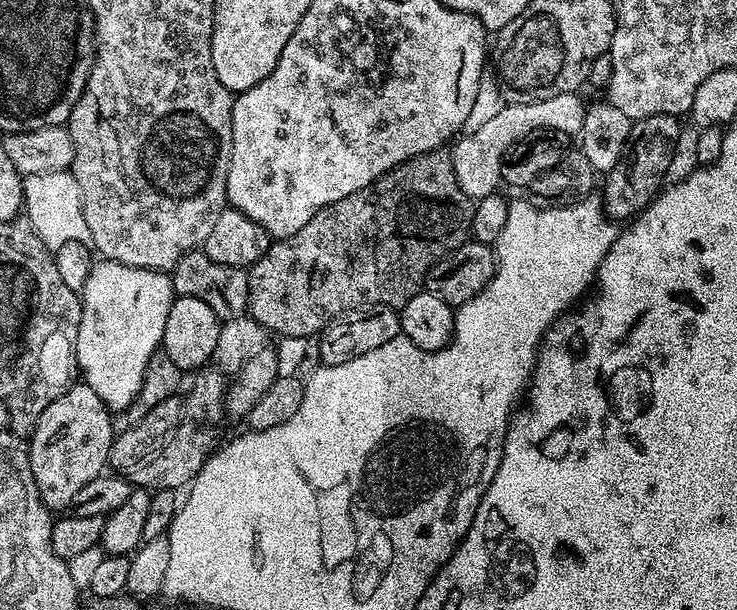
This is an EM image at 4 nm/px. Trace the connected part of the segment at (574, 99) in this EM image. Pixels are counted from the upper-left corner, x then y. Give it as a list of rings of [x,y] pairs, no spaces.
[[[556,92],[554,98],[545,100],[525,104],[505,103],[498,110],[498,114],[494,114],[494,118],[478,126],[478,130],[465,131],[450,148],[458,186],[462,186],[464,193],[474,202],[486,198],[486,194],[501,187],[500,163],[504,160],[504,154],[522,138],[543,128],[562,130],[570,138],[575,137],[575,132],[576,135],[583,133],[586,104],[585,101],[580,101],[580,98],[575,92]]]

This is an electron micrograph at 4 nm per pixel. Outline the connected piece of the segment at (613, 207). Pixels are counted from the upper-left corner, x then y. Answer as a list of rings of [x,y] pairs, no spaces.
[[[654,114],[633,123],[632,138],[623,160],[617,162],[602,180],[604,212],[613,221],[631,221],[656,199],[669,175],[681,127],[681,121],[677,117],[666,114]]]

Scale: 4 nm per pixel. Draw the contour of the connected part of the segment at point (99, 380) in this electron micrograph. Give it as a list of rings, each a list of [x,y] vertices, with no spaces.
[[[103,258],[93,263],[90,278],[86,278],[82,293],[82,322],[78,326],[76,362],[82,373],[83,383],[88,384],[90,390],[94,390],[94,394],[98,394],[98,398],[102,398],[104,405],[113,413],[123,413],[130,402],[134,402],[150,358],[164,343],[166,314],[170,314],[173,299],[172,277],[167,272],[126,266],[122,262]]]

